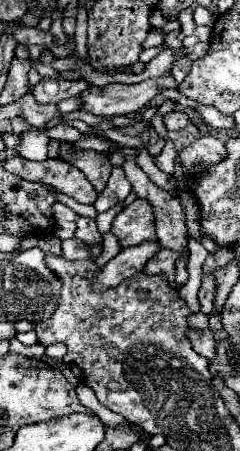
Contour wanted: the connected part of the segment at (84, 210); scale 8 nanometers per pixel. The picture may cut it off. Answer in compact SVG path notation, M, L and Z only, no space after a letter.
M48 187L48 188L57 197L57 201L63 203L66 206L69 206L79 216L85 216L85 217L89 217L96 220L98 215L97 215L96 209L94 208L92 204L91 205L80 204L73 198L68 197L67 195L56 191L54 188L52 187Z

